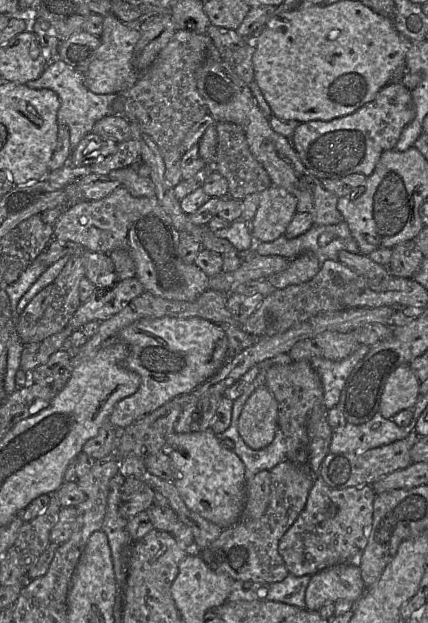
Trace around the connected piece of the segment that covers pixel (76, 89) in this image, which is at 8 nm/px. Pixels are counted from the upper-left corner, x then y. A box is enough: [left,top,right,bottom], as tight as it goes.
[25,58,119,153]

